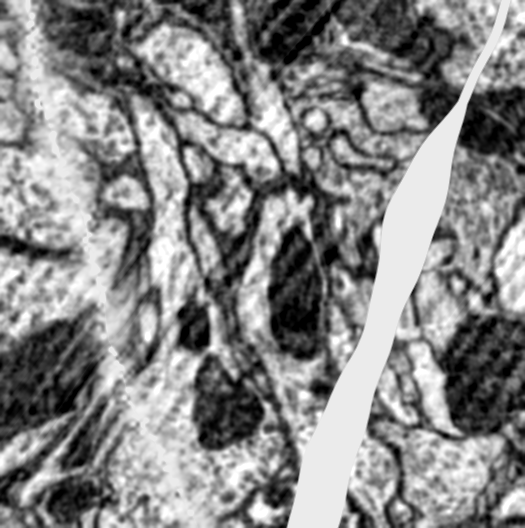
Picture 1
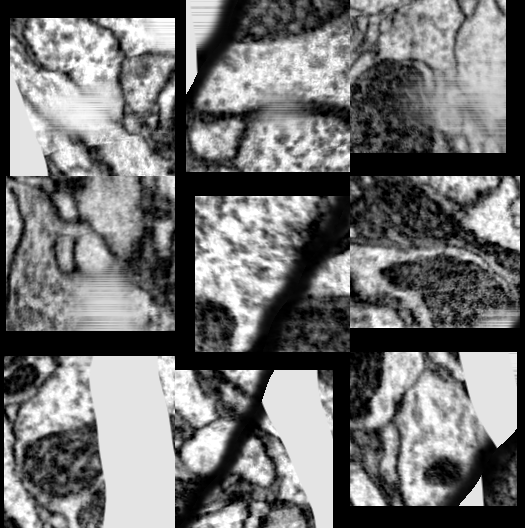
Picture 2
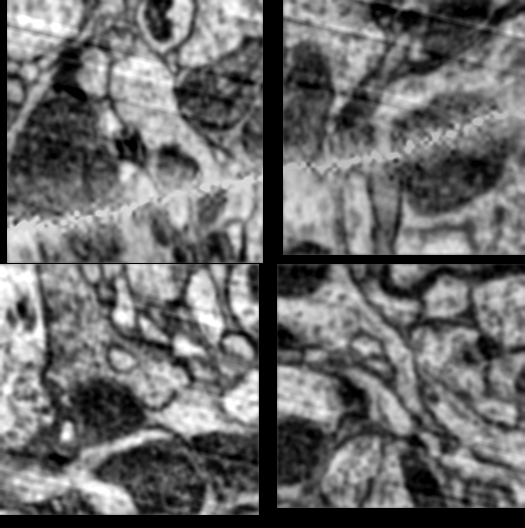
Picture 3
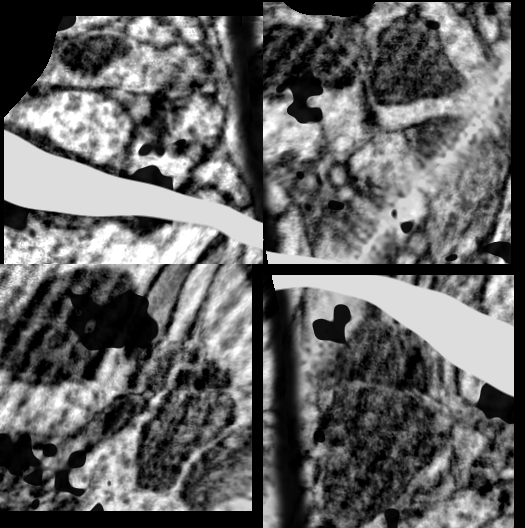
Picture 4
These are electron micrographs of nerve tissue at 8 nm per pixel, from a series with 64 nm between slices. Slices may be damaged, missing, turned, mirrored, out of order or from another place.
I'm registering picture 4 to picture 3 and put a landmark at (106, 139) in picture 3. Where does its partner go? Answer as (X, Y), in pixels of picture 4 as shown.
(321, 452)

